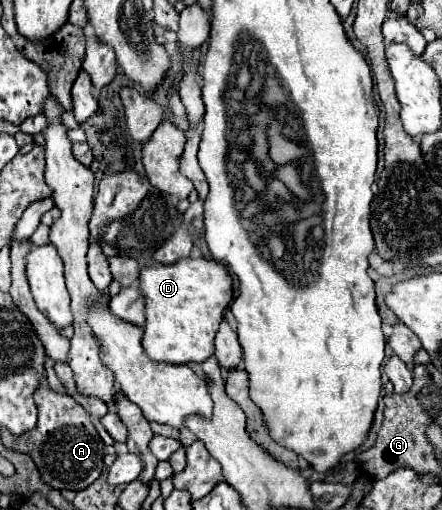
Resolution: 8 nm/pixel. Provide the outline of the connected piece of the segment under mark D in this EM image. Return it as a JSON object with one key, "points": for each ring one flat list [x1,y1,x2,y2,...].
{"points":[[181,259,173,265,151,265,141,269,139,277,139,287,145,293,145,337,143,337,143,347,147,355,155,361,165,361,165,363,203,363,213,355,213,339,219,329,219,323,223,321,223,311,227,305,233,301,233,279,229,271,215,259]]}

